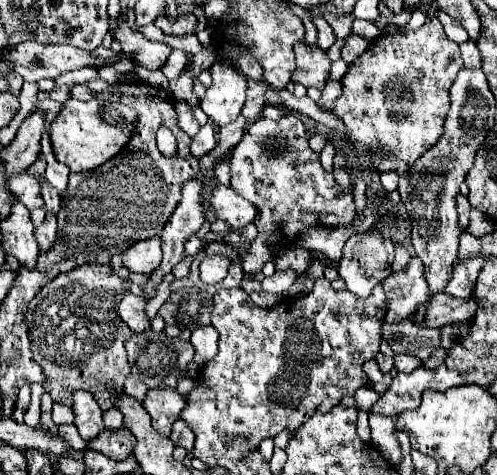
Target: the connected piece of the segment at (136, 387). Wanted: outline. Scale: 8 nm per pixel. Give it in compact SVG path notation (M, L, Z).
M128 375L128 377L126 377L126 383L124 383L124 391L126 391L126 395L132 395L134 399L142 401L144 395L148 393L148 385L144 385L142 381L138 381L138 379L134 379L132 375Z

